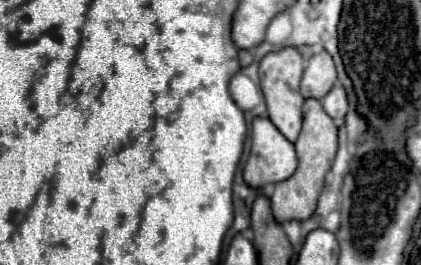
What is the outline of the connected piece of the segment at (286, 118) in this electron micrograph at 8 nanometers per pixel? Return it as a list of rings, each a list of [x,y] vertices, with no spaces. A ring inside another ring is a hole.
[[[283,47],[279,51],[271,51],[259,63],[259,77],[261,77],[263,95],[265,95],[265,101],[267,101],[267,115],[273,121],[273,125],[289,141],[297,139],[297,135],[301,131],[301,121],[303,121],[301,105],[303,105],[305,99],[299,93],[301,75],[303,75],[303,57],[295,47]]]

